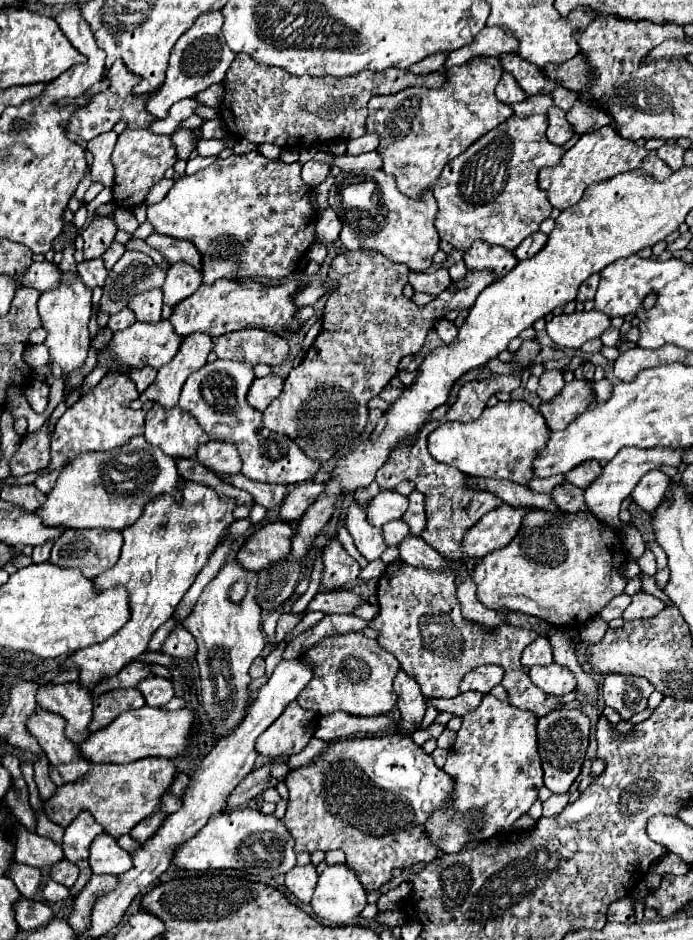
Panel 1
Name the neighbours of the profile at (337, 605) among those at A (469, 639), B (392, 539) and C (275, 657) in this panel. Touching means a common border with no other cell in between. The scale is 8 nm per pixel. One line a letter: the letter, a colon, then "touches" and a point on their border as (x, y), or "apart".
A: touches (339, 613)
B: apart
C: apart

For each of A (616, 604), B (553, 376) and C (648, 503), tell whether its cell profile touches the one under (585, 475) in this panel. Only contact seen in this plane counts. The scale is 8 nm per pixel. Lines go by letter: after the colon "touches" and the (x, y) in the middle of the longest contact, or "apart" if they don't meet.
A: apart
B: apart
C: apart

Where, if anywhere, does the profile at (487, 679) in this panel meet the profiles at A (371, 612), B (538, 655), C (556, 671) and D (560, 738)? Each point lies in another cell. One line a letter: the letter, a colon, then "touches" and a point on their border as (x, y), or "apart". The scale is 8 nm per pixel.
A: apart
B: apart
C: apart
D: apart

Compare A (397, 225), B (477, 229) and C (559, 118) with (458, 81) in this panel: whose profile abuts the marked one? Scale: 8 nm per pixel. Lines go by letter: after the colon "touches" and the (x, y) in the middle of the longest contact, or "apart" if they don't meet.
A: touches (404, 193)
B: touches (471, 143)
C: apart

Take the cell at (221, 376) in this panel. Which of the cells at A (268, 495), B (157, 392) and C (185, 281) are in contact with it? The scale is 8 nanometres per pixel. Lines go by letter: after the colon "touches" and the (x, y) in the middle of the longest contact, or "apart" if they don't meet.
A: touches (261, 481)
B: touches (186, 379)
C: apart

